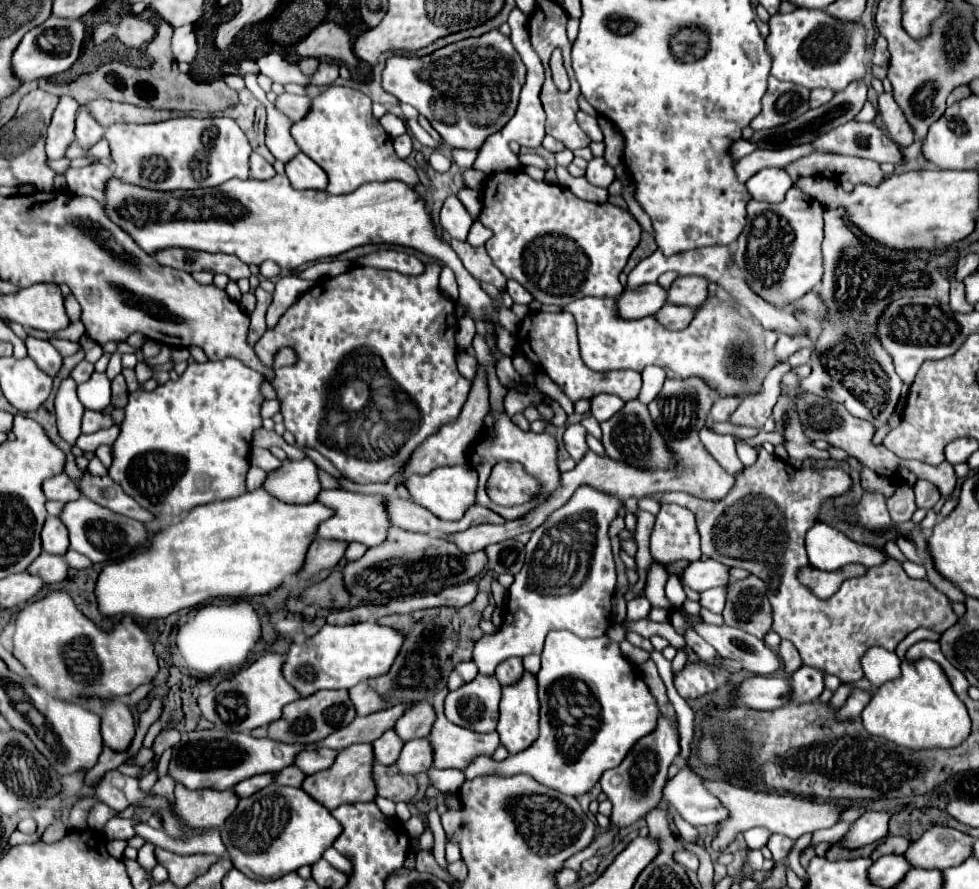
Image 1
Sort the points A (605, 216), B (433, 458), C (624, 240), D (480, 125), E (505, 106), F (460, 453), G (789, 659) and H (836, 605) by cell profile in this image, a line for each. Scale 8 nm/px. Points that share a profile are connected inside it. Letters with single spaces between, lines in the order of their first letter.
A C
B F
D E
G
H

